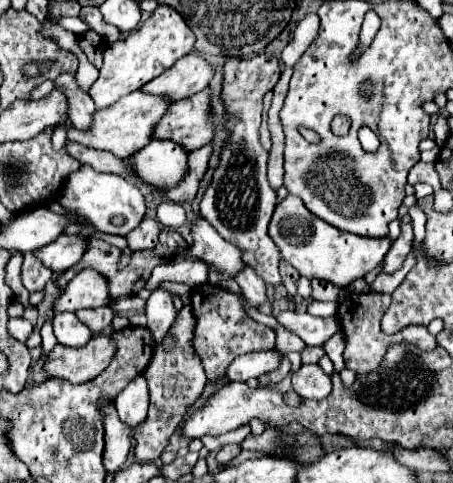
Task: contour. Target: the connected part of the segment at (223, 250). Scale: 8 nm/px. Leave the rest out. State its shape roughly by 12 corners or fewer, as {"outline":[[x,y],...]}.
{"outline":[[197,216],[193,246],[179,256],[193,256],[209,270],[209,284],[229,280],[241,270],[241,250]]}

